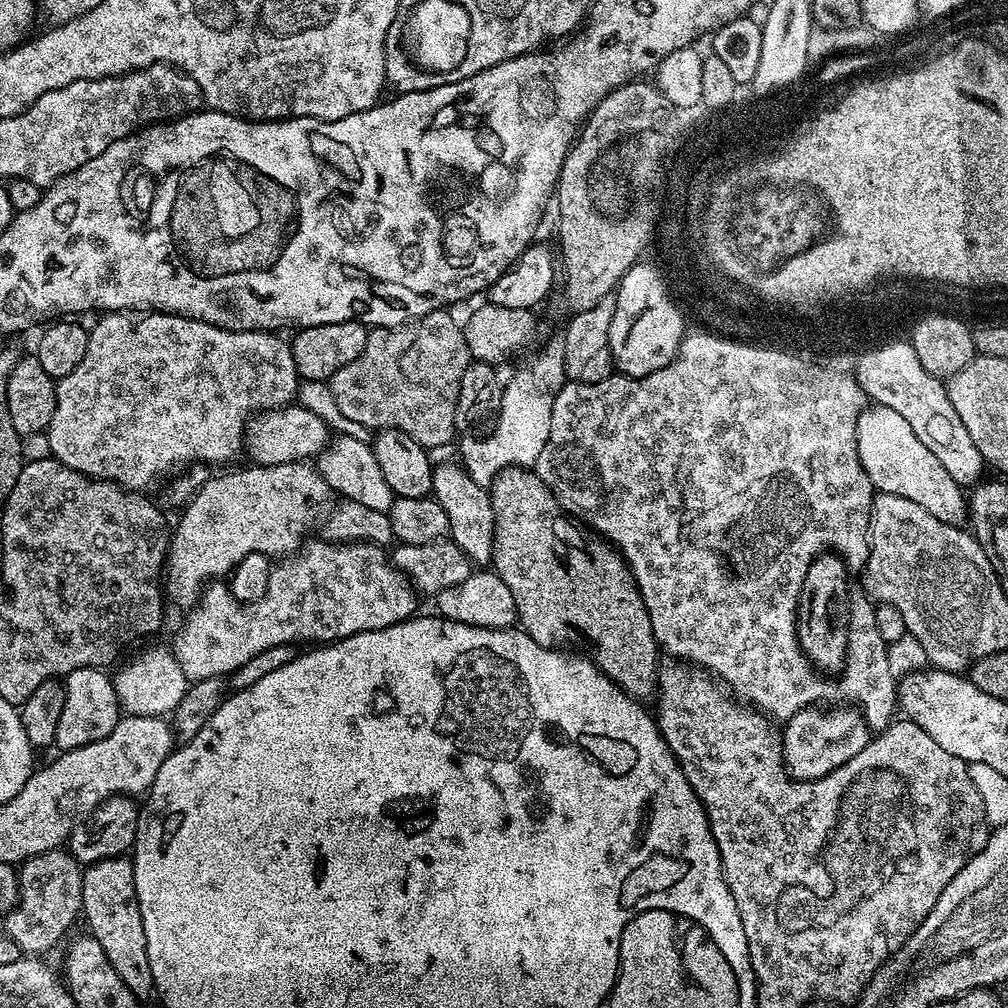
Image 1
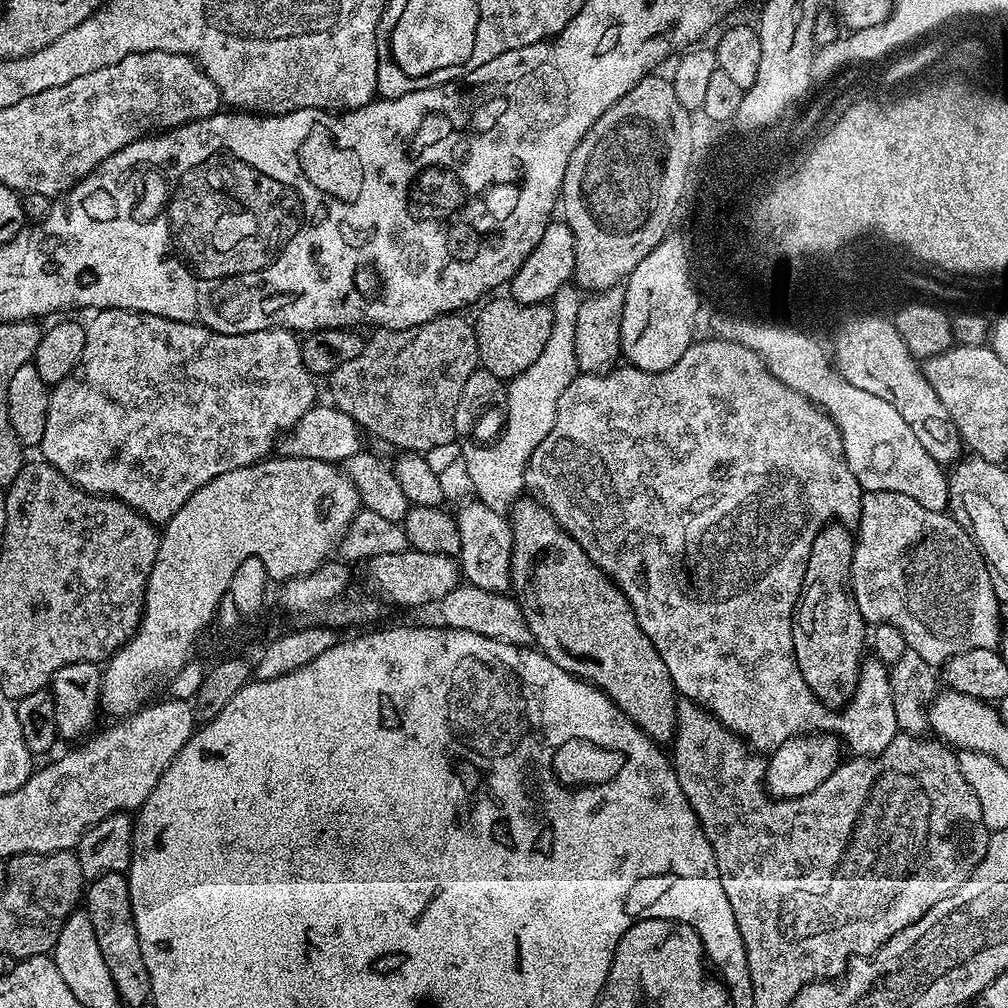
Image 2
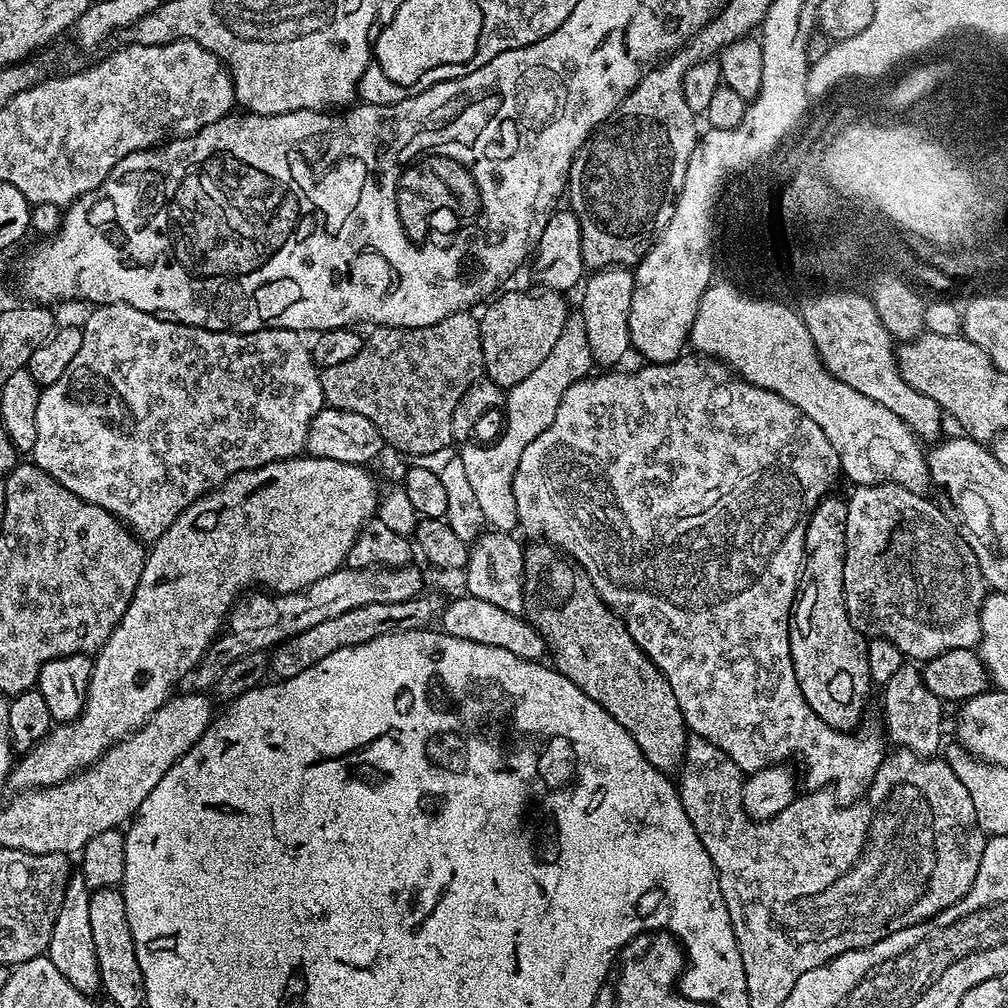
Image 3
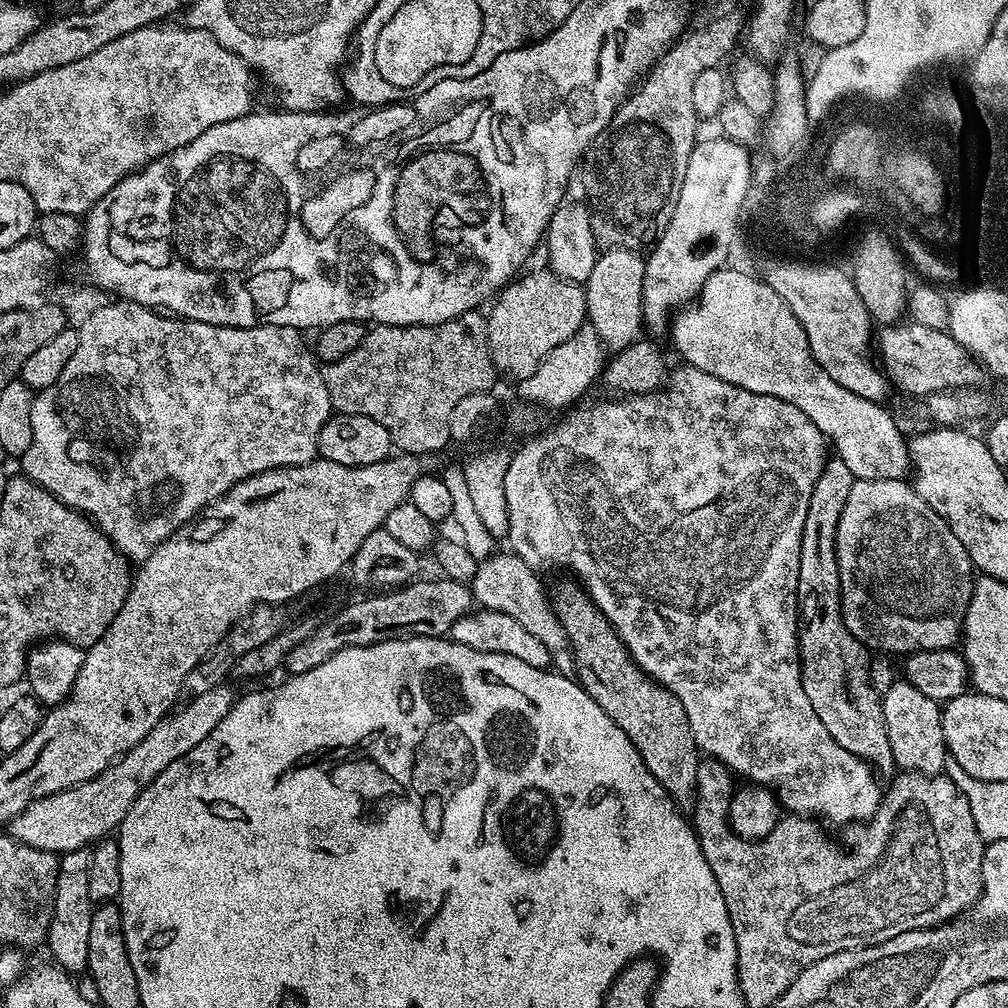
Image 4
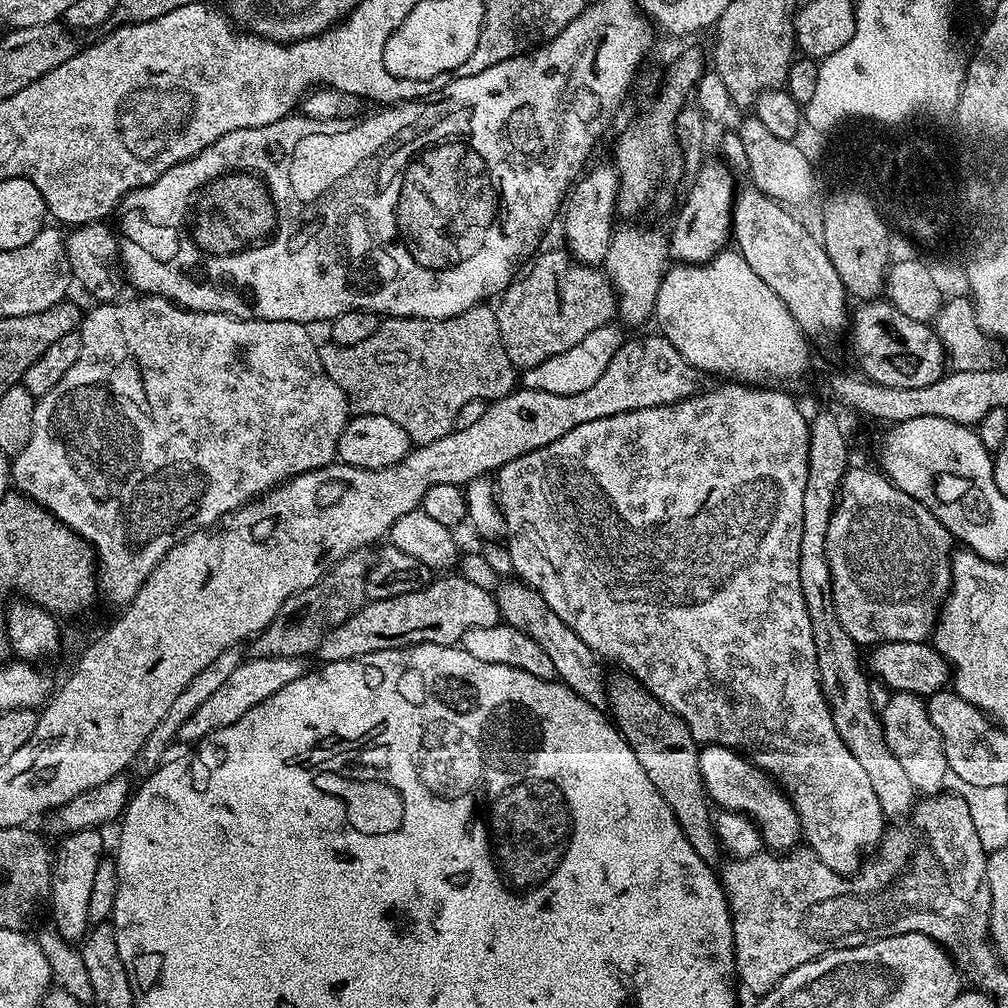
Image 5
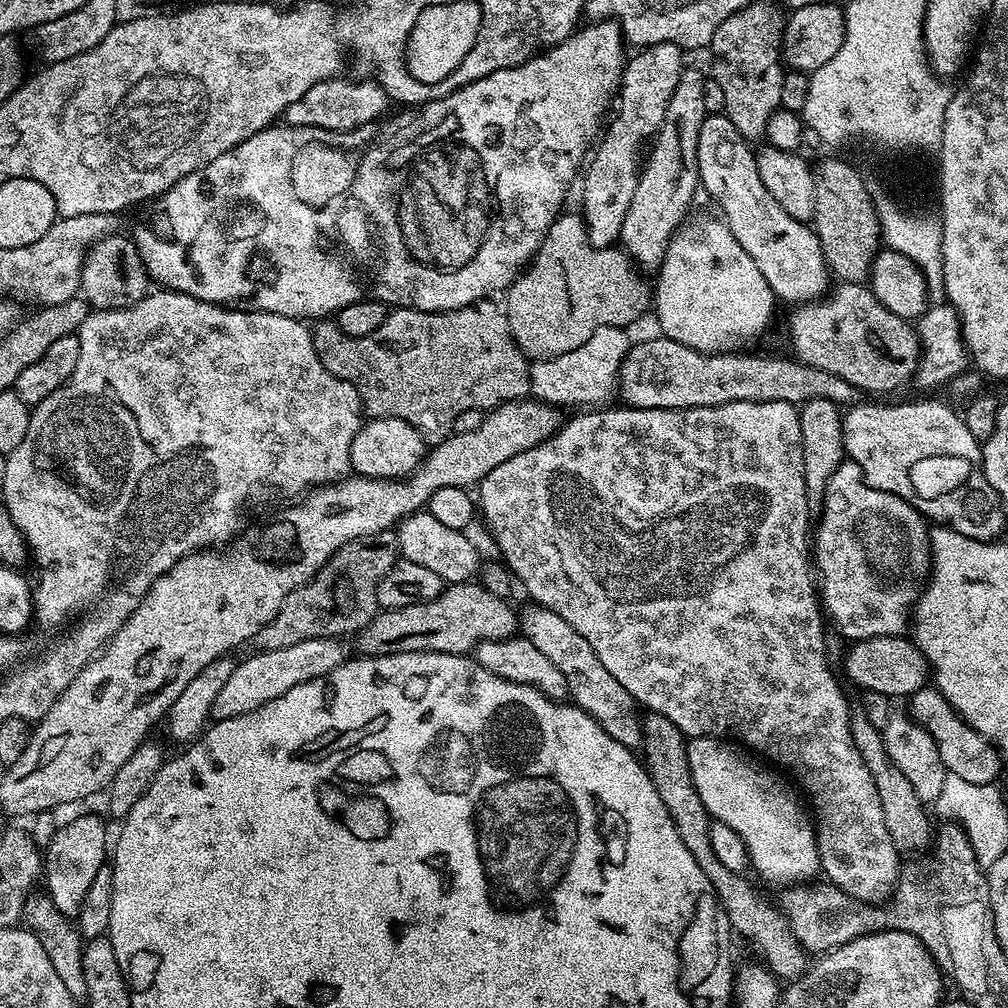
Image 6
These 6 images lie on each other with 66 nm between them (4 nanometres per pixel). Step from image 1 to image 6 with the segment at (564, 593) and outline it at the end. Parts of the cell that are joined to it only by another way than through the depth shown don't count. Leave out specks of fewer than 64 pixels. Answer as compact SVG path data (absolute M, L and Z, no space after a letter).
M655 714L645 715L642 723L644 725L642 760L652 775L654 790L658 790L662 806L666 806L666 811L670 813L674 830L678 830L678 838L682 838L686 850L690 850L694 862L702 866L702 874L709 879L714 888L733 933L752 942L757 954L761 956L759 959L773 976L784 982L797 980L808 971L810 956L797 941L788 920L773 903L771 905L762 898L743 873L727 869L714 854L714 846L710 843L710 826L713 819L708 815L706 806L702 806L698 790L694 790L694 778L690 774L688 761L688 740L684 733L678 730L678 726L674 726L674 722L670 722L670 718L662 718Z

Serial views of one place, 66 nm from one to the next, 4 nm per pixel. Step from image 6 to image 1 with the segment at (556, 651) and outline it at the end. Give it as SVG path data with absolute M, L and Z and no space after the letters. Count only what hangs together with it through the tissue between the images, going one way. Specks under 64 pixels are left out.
M437 463L432 470L432 496L445 510L449 522L448 536L473 565L488 566L494 550L494 506L492 493L485 485L476 484L459 463Z

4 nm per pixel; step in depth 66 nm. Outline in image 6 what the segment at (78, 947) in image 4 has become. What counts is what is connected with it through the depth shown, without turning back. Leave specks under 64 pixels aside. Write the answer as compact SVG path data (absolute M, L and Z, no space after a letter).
M76 816L69 824L64 824L48 840L48 849L43 849L42 884L47 896L64 916L74 918L80 913L82 898L94 882L94 874L105 867L110 852L110 836L104 824L96 816Z

